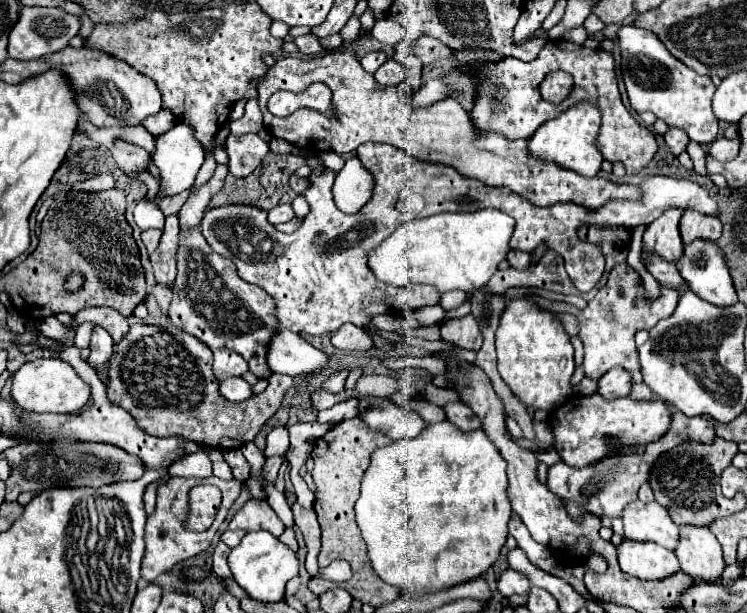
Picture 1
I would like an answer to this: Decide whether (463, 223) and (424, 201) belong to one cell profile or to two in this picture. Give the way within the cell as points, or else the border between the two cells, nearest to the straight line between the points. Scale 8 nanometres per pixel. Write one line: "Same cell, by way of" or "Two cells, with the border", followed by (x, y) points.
Two cells, with the border (385, 239), (406, 221), (426, 218), (440, 213), (463, 213), (472, 212), (476, 209), (495, 207), (515, 219), (514, 232), (509, 242), (510, 249)

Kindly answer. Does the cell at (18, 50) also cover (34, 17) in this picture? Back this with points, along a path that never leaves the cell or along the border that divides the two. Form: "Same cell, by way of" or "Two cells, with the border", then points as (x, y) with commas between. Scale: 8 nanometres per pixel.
Same cell, by way of (17, 30)

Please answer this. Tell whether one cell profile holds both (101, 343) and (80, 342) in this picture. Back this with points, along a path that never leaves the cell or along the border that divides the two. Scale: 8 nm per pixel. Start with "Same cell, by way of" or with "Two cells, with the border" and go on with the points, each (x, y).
Two cells, with the border (89, 347), (91, 334), (93, 328), (96, 325)

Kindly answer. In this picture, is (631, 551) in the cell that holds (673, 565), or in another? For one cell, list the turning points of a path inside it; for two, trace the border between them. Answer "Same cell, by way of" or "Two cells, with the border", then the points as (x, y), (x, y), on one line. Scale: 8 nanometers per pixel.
Same cell, by way of (652, 555)

